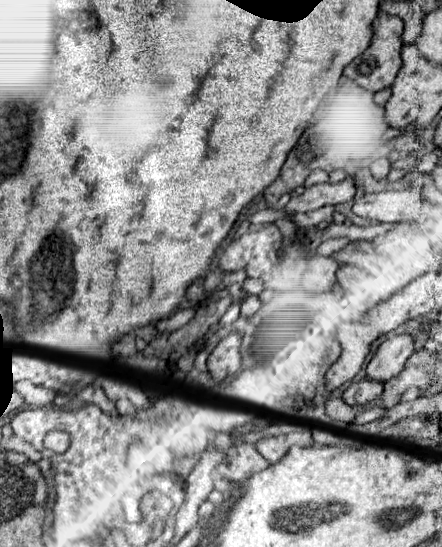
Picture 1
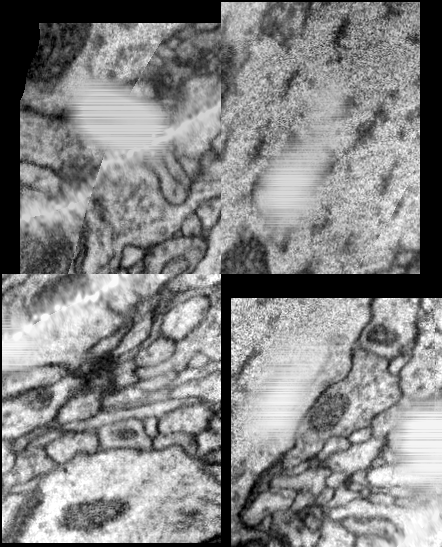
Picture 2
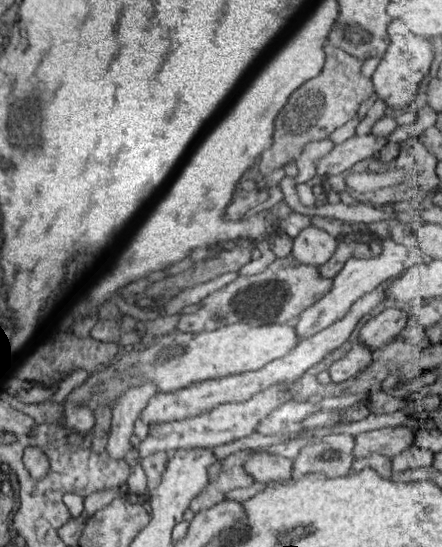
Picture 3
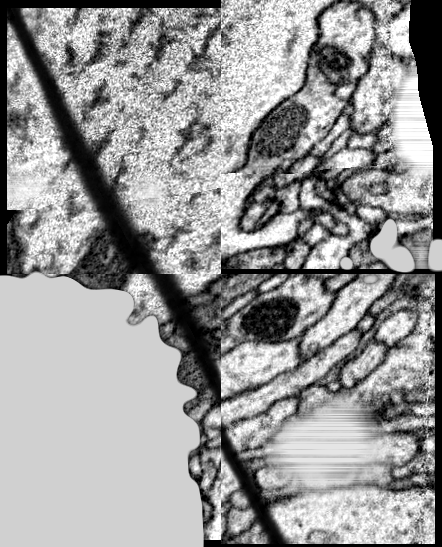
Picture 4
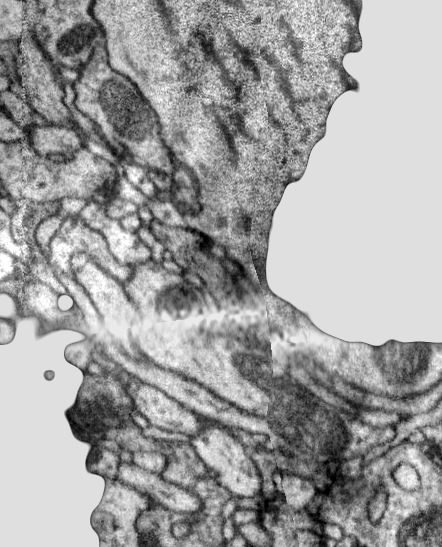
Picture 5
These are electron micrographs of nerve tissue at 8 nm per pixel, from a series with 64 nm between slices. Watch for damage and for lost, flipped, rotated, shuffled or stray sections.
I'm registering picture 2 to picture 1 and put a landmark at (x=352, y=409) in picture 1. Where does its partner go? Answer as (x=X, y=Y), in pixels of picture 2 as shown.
(x=143, y=375)

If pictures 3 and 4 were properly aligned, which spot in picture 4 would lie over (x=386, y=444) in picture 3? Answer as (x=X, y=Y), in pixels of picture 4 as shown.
(x=390, y=451)

